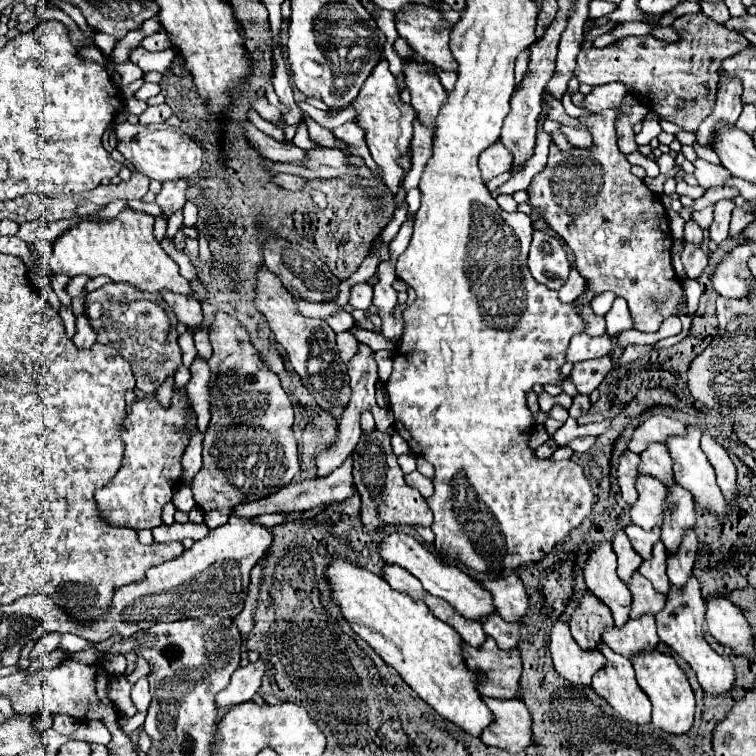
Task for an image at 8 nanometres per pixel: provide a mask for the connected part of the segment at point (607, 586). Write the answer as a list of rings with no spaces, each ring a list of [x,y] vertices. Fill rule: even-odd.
[[[610,542],[596,544],[584,568],[584,580],[588,590],[612,610],[616,626],[622,628],[630,618],[632,594],[616,574],[616,554]]]

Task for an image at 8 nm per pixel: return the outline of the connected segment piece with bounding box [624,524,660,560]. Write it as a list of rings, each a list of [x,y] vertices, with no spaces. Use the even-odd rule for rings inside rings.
[[[630,524],[624,532],[630,538],[632,548],[642,556],[642,560],[650,560],[652,558],[652,546],[660,540],[660,528],[654,528],[650,532],[646,532],[640,526]]]

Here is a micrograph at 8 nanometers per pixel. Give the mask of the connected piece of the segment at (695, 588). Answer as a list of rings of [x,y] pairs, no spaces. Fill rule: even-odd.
[[[692,576],[692,580],[686,584],[686,588],[682,588],[682,590],[670,588],[668,604],[664,606],[660,616],[656,616],[658,636],[664,644],[668,644],[678,656],[682,656],[692,666],[692,670],[696,672],[698,682],[706,694],[722,696],[734,688],[736,672],[734,672],[732,660],[714,652],[712,646],[706,642],[706,638],[704,638],[704,612],[706,612],[706,604],[700,596],[698,580]]]

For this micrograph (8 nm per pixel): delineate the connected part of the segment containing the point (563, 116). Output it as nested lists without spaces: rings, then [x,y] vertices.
[[[546,94],[546,96],[544,96],[544,102],[548,104],[548,114],[544,114],[542,120],[556,120],[556,122],[560,122],[560,124],[570,124],[570,126],[574,126],[574,128],[580,126],[578,118],[570,118],[570,116],[564,112],[562,100],[554,98],[552,94]]]

